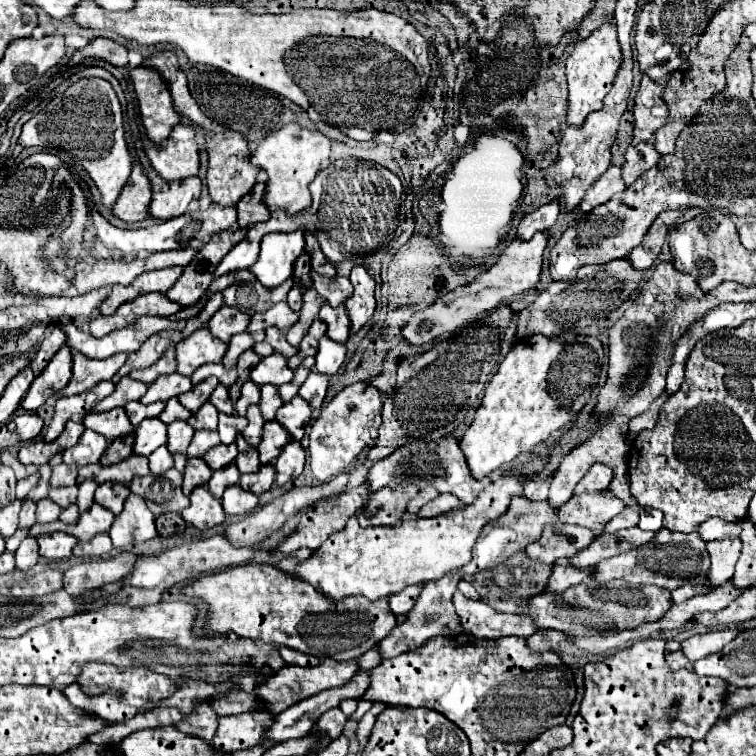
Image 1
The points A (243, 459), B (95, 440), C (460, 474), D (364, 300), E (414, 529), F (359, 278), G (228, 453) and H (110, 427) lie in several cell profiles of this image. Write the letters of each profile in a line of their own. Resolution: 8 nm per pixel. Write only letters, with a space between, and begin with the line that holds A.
A
B
C
D F
E
G
H

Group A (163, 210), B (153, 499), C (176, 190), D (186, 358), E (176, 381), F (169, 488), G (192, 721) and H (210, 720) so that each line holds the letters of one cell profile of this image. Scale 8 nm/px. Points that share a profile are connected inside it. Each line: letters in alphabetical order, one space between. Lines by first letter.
A C
B F
D
E
G H

